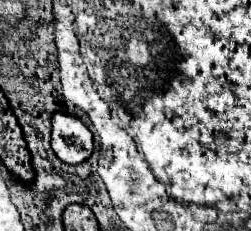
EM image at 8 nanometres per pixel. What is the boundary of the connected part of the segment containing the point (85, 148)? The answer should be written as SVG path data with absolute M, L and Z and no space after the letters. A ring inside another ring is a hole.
M55 112L51 120L51 148L59 160L81 164L93 152L91 130L69 112Z

